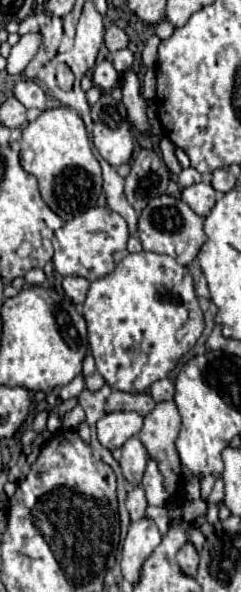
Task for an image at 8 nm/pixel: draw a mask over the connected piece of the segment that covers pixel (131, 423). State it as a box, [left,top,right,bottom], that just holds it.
[97,411,143,447]

